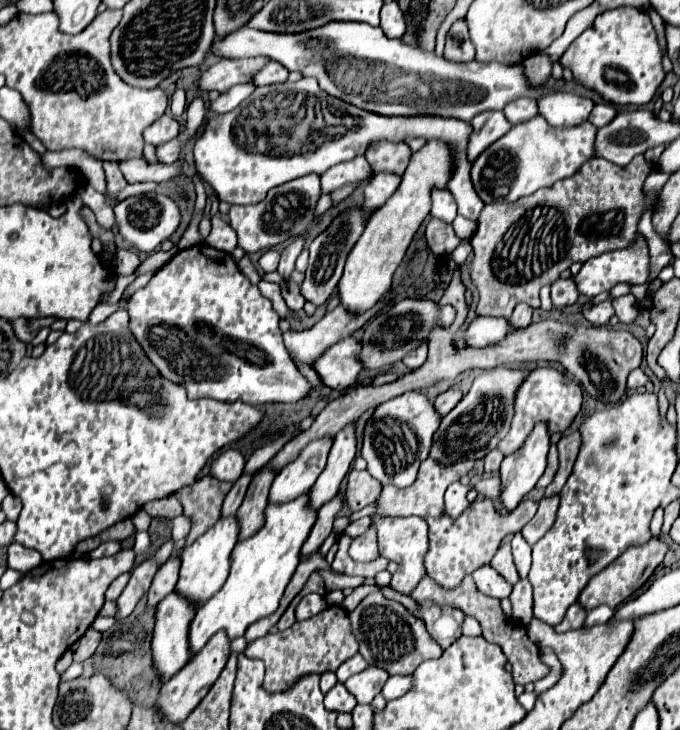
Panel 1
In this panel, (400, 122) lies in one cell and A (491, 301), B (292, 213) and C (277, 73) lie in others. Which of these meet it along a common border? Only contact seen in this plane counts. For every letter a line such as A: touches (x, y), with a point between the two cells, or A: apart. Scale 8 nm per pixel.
A: touches (480, 213)
B: touches (275, 186)
C: touches (272, 84)

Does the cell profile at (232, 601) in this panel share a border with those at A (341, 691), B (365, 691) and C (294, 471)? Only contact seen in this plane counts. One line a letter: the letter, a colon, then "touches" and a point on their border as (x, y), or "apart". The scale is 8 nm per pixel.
A: apart
B: apart
C: touches (288, 501)

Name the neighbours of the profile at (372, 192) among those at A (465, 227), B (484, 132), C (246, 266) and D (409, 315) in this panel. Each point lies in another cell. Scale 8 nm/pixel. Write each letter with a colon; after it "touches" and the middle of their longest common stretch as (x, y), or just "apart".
A: apart
B: apart
C: apart
D: apart

